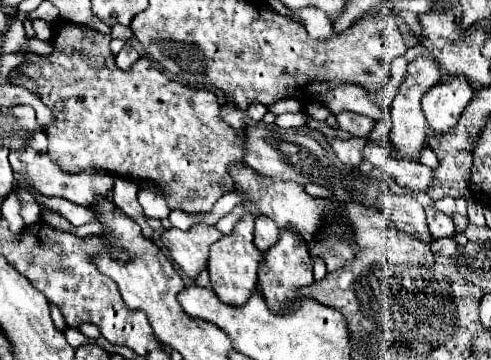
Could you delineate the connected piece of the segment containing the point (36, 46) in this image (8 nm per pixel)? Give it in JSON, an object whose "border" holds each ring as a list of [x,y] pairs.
{"border":[[[28,38],[28,45],[20,50],[23,54],[48,55],[53,52],[53,46],[50,41],[41,41],[39,39]]]}

